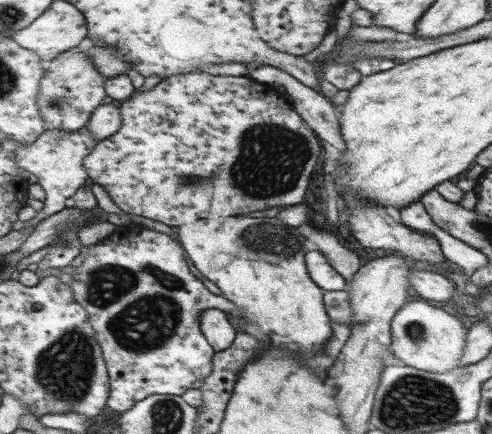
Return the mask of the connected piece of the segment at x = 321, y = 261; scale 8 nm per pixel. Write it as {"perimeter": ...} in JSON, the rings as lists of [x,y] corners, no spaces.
{"perimeter":[[[310,251],[307,256],[312,278],[327,291],[347,290],[349,280],[328,260],[322,251]]]}

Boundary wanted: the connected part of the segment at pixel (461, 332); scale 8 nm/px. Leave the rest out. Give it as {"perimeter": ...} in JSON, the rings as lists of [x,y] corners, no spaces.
{"perimeter":[[[422,298],[408,302],[408,306],[404,306],[404,310],[400,310],[400,314],[392,318],[390,334],[392,334],[392,350],[404,364],[412,364],[414,368],[439,373],[465,366],[463,358],[467,350],[468,329],[460,318],[428,304]]]}

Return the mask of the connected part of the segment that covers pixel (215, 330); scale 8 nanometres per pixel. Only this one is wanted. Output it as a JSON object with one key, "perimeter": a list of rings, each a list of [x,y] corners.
{"perimeter":[[[216,308],[208,309],[203,315],[203,331],[216,352],[224,352],[234,345],[238,333],[230,316],[224,310]]]}

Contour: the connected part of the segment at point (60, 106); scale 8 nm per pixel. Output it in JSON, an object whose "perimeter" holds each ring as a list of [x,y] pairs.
{"perimeter":[[[81,50],[68,51],[48,66],[40,93],[40,110],[44,114],[47,130],[82,130],[88,128],[96,109],[104,105],[104,98],[110,96],[108,78],[96,66],[92,54]]]}

